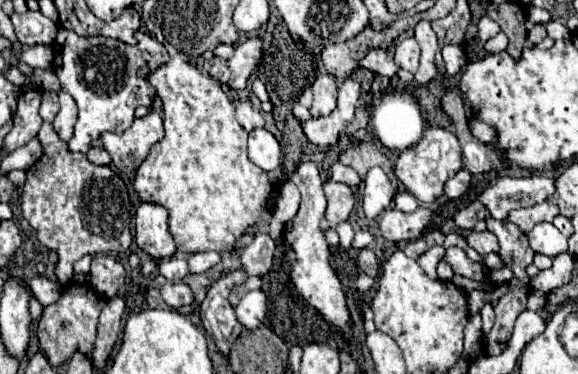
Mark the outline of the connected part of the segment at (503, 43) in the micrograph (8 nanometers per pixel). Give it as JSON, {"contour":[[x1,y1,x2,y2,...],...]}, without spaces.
{"contour":[[499,32,497,36,493,36,491,40,485,42,485,50,491,52,491,54,497,54,497,52,503,52,507,48,507,36,503,32]]}

